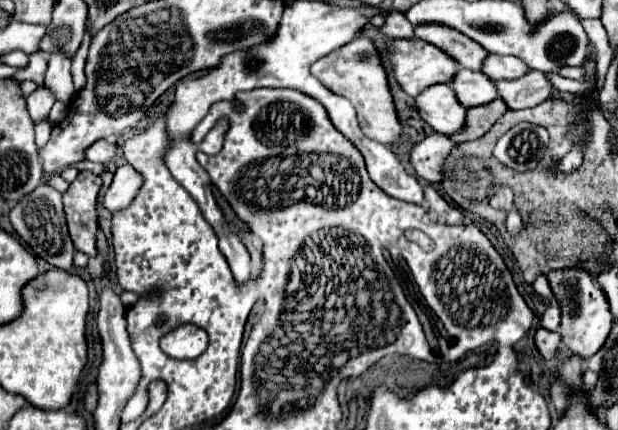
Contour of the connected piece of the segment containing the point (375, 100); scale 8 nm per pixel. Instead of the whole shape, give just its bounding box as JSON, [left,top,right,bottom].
[311,38,401,146]

